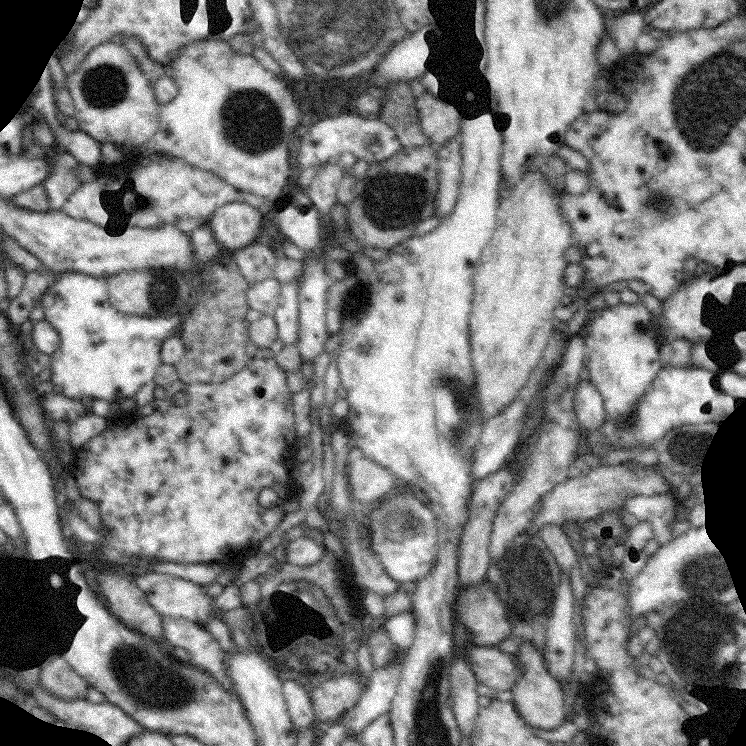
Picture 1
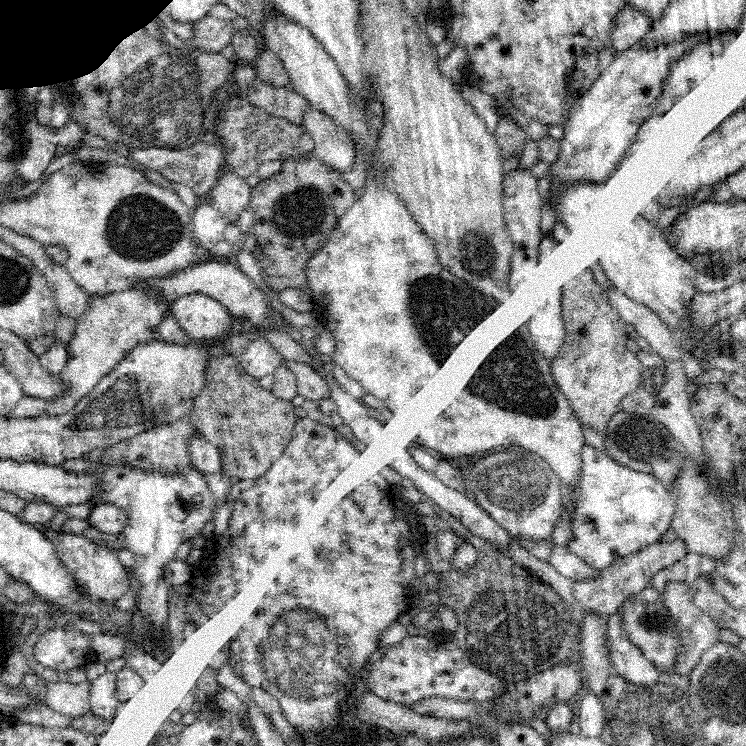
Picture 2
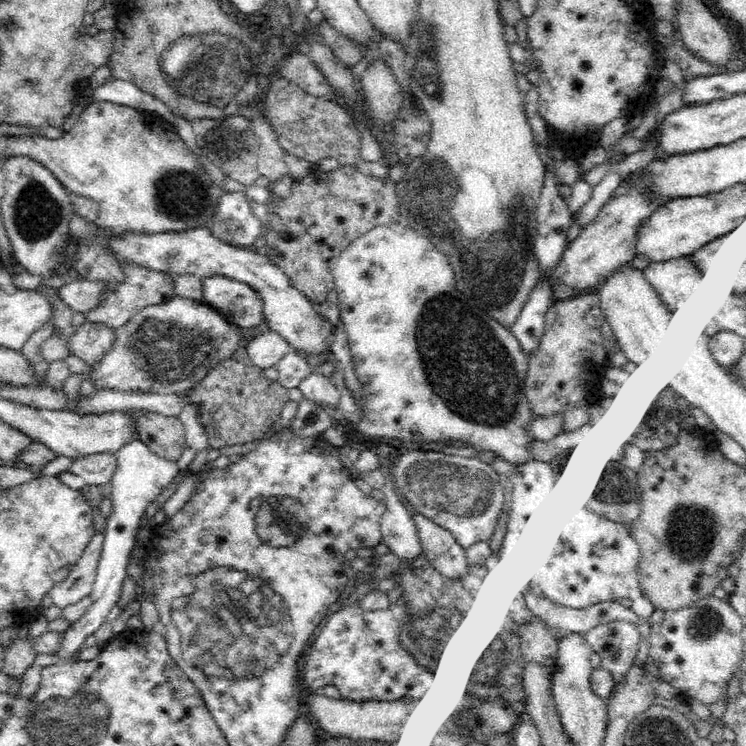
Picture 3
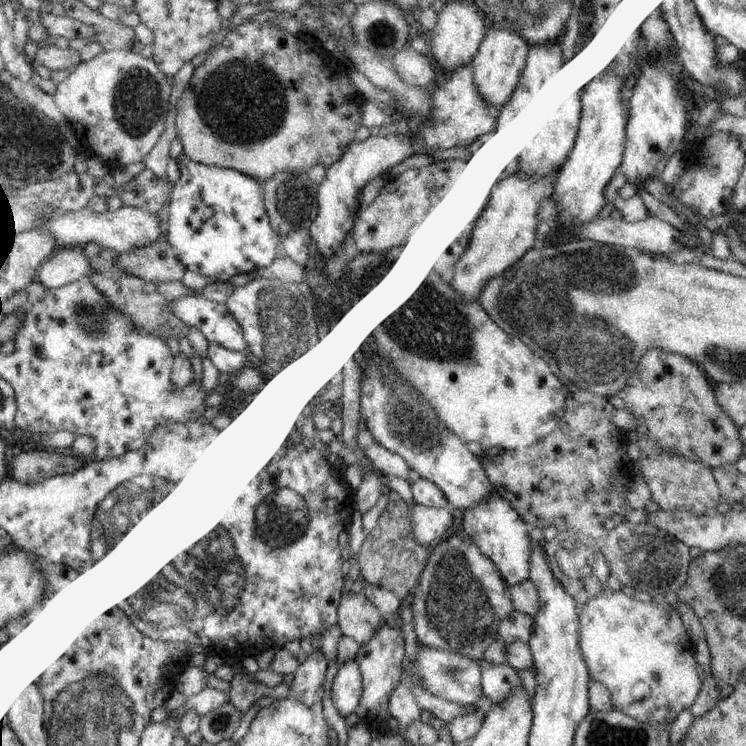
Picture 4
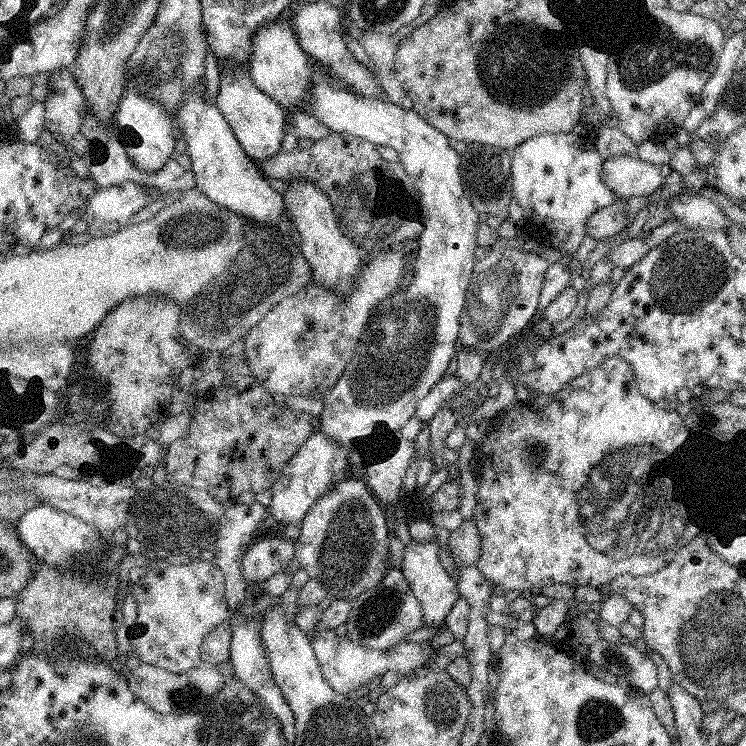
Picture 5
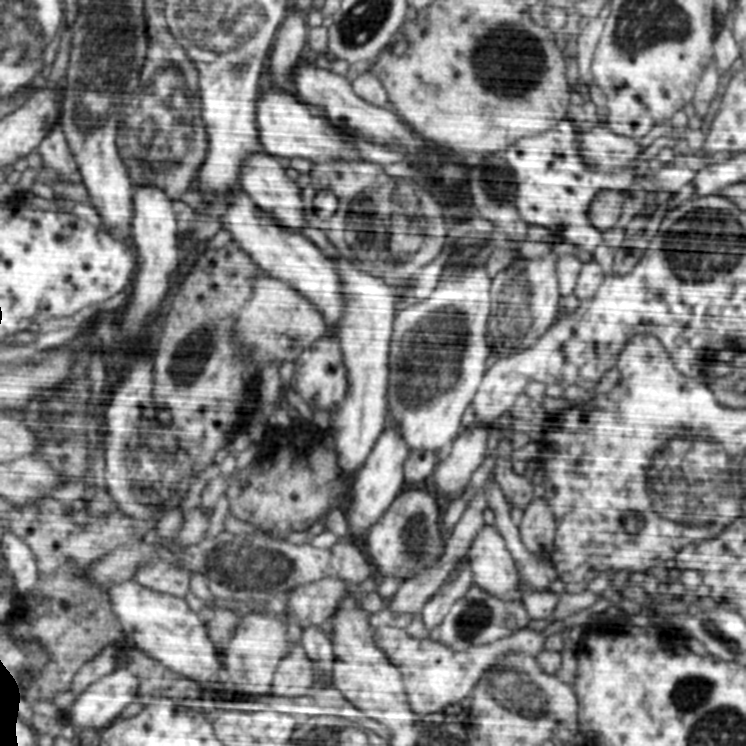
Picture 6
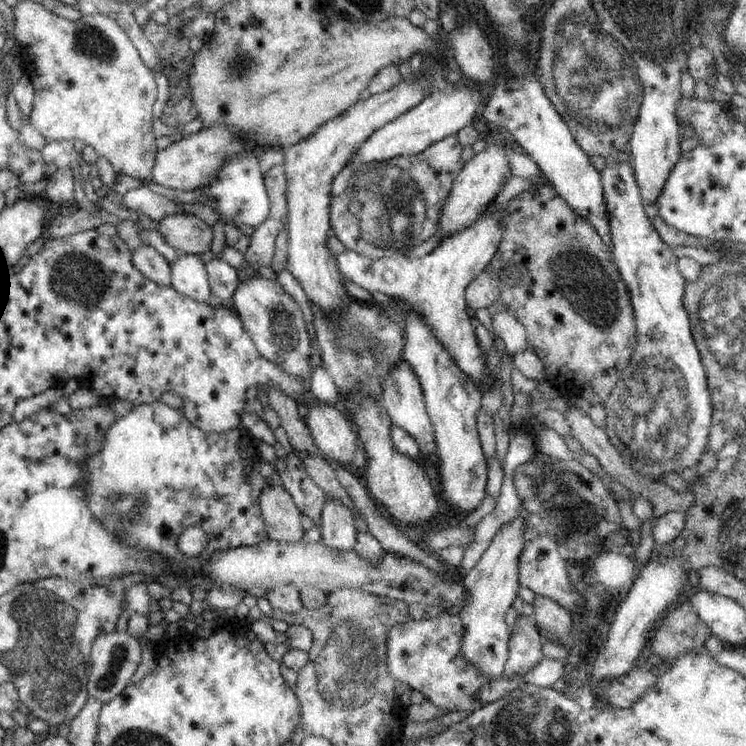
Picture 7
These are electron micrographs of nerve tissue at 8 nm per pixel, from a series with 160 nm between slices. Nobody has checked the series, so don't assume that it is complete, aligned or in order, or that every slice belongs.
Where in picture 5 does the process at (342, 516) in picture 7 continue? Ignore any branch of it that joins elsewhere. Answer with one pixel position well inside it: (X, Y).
(428, 580)

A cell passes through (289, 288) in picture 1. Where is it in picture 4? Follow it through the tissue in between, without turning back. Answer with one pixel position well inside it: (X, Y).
(386, 464)

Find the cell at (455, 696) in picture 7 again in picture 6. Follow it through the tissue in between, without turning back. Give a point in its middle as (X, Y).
(435, 677)

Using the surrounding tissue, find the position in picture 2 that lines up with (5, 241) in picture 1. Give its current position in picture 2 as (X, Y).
(14, 464)

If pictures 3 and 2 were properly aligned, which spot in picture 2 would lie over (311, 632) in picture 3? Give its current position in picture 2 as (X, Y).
(387, 654)

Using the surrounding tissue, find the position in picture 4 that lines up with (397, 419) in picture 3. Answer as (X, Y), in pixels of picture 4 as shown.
(376, 390)

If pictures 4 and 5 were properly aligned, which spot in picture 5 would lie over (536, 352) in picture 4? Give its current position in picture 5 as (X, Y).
(263, 307)

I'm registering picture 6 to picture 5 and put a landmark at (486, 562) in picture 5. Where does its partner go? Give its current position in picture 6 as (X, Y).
(553, 558)

